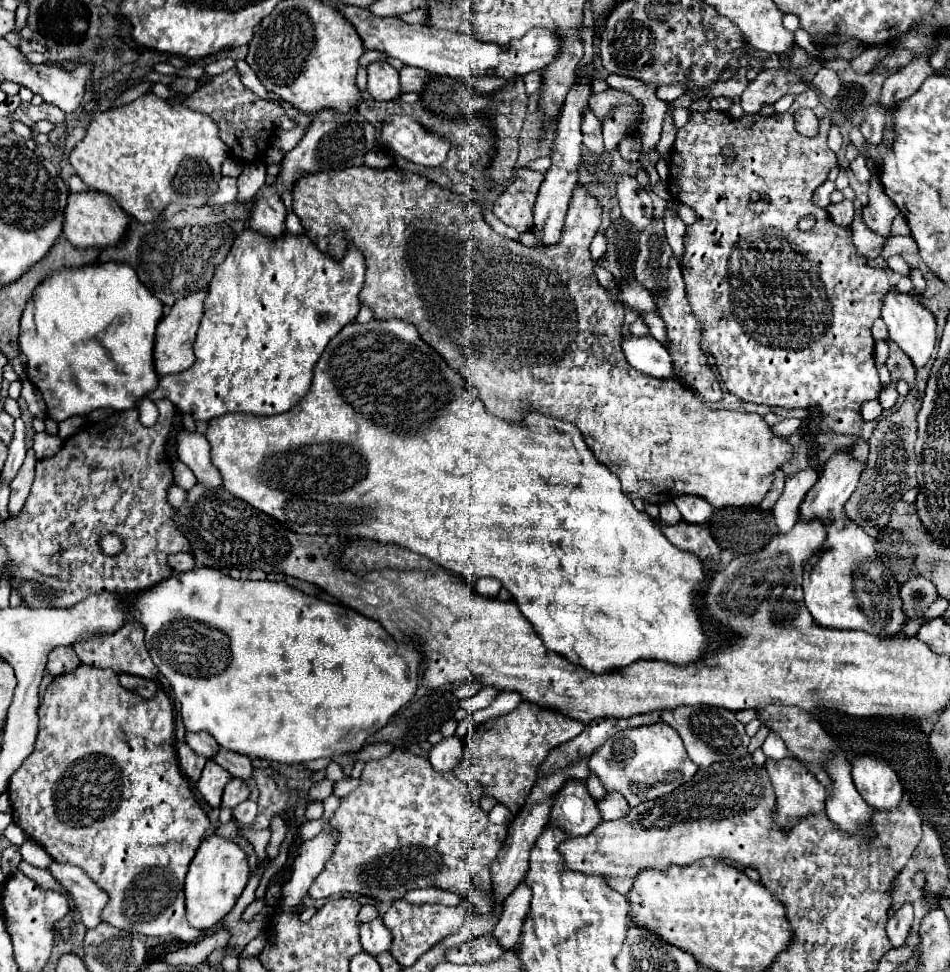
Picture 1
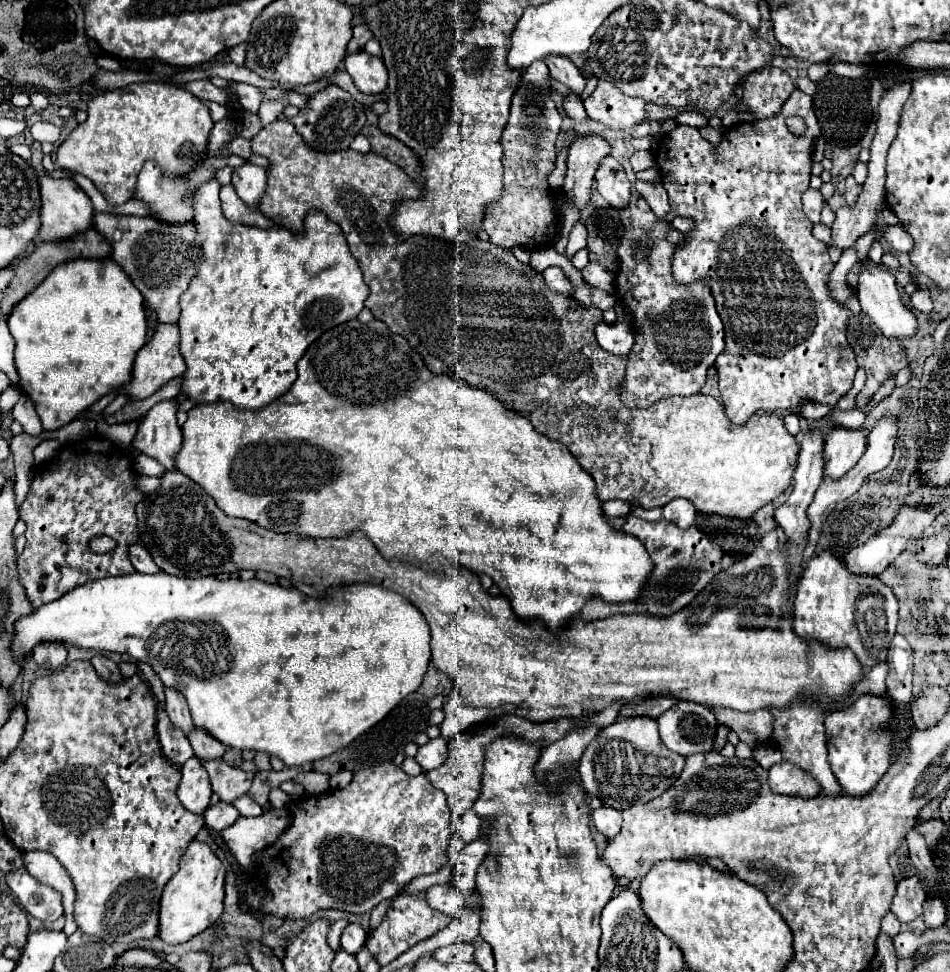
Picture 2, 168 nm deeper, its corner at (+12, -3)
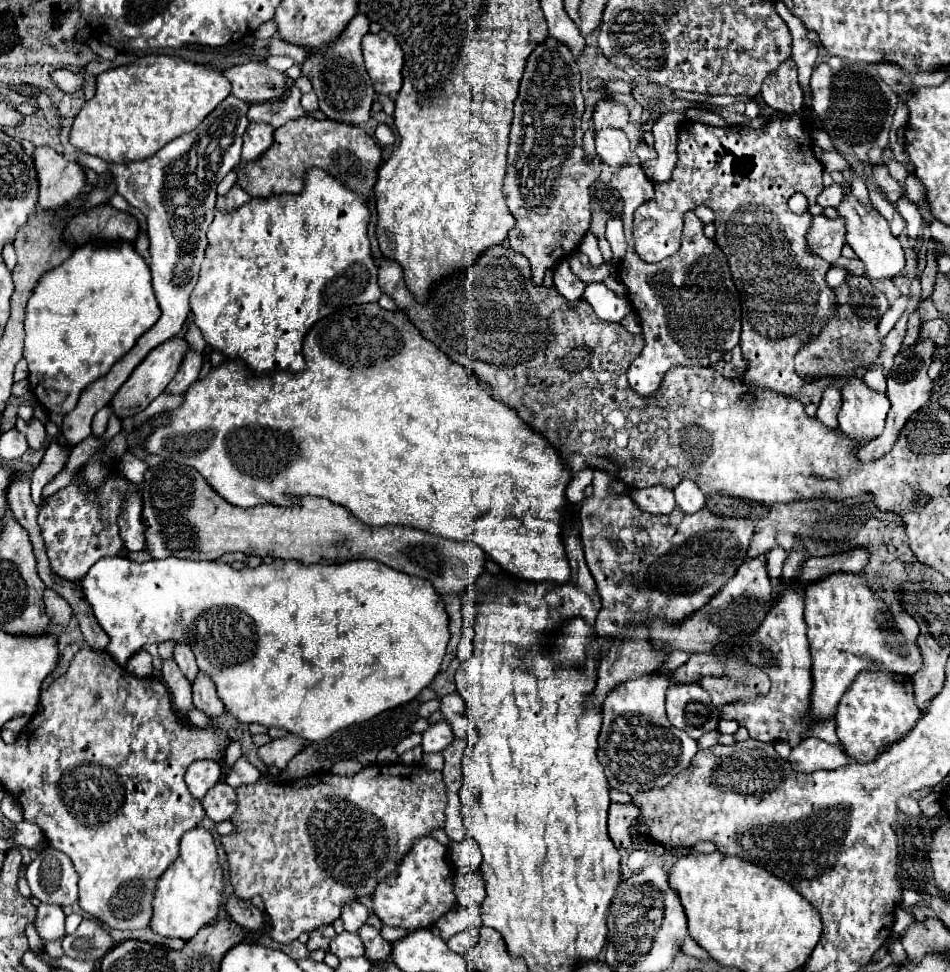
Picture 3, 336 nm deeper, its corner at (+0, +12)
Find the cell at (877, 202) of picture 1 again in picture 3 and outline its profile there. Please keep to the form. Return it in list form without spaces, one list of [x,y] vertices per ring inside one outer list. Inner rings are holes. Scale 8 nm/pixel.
[[[824,215],[814,217],[808,243],[814,253],[818,253],[828,263],[836,263],[840,259],[840,249],[846,243],[846,221],[842,217],[828,219]]]

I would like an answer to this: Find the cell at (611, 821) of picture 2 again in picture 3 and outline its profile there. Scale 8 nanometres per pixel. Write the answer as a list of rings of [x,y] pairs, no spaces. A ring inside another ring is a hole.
[[[612,803],[608,811],[608,833],[616,847],[628,847],[632,841],[632,821],[638,817],[638,809],[634,805]]]

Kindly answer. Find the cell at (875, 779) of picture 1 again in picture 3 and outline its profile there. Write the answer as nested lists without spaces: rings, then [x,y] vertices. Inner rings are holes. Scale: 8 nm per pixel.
[[[862,671],[852,687],[842,695],[836,711],[836,731],[838,739],[854,763],[870,763],[888,747],[908,733],[922,711],[914,703],[912,681],[906,675],[896,675],[890,671]]]

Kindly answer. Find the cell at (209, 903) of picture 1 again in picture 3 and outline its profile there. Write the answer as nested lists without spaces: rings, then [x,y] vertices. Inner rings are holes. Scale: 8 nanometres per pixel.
[[[196,827],[180,841],[180,855],[160,877],[154,893],[154,917],[150,927],[162,937],[192,939],[198,929],[212,923],[224,901],[224,871],[218,863],[214,837],[208,829]]]

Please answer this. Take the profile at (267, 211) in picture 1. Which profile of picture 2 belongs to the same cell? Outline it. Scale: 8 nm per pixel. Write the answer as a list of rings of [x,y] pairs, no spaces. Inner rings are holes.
[[[246,162],[246,164],[242,164],[242,168],[234,168],[232,186],[236,188],[236,194],[248,206],[256,208],[260,202],[260,196],[266,190],[266,170]]]

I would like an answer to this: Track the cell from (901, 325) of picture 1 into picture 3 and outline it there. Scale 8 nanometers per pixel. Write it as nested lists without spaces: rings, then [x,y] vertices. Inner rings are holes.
[[[848,195],[838,205],[838,213],[840,213],[840,217],[846,219],[846,231],[848,231],[846,243],[854,249],[858,259],[864,263],[868,279],[872,279],[872,281],[892,279],[904,269],[904,265],[906,265],[904,249],[902,249],[900,241],[890,233],[886,219],[878,211],[868,211],[866,207],[860,205],[860,201],[854,195]]]

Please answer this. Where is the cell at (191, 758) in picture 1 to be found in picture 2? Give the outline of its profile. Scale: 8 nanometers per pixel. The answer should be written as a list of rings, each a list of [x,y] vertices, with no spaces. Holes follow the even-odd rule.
[[[158,704],[156,734],[158,734],[158,742],[162,746],[162,752],[170,762],[182,766],[188,758],[194,756],[194,750],[190,748],[188,738],[182,736],[182,732],[178,732],[178,728],[174,728],[174,724],[170,724],[170,718],[164,712],[164,704]]]

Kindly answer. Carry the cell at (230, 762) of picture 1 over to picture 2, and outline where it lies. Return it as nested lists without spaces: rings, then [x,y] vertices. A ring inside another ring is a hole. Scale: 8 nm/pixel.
[[[194,728],[194,732],[190,732],[188,736],[192,748],[194,748],[194,754],[196,758],[206,758],[206,760],[216,760],[216,758],[222,758],[226,746],[218,740],[214,740],[214,736],[210,736],[206,730],[202,728]]]

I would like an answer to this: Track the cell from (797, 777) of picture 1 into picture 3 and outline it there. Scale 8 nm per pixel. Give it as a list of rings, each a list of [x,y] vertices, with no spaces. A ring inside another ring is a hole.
[[[808,737],[794,747],[788,761],[792,769],[800,773],[814,773],[820,769],[832,771],[848,765],[848,757],[840,745],[830,745],[816,737]]]

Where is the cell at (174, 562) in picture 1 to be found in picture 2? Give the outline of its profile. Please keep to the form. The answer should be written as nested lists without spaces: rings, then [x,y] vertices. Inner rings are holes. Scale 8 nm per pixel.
[[[130,544],[130,562],[134,564],[136,572],[146,572],[146,574],[160,572],[160,568],[154,564],[152,556],[142,544]]]

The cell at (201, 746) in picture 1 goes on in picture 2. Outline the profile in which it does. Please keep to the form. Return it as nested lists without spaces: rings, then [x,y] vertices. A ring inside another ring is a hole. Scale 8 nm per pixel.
[[[164,688],[164,694],[166,694],[166,712],[168,712],[170,720],[174,722],[174,726],[182,728],[184,734],[190,734],[194,728],[194,722],[188,712],[186,698],[180,696],[180,692],[174,688]]]

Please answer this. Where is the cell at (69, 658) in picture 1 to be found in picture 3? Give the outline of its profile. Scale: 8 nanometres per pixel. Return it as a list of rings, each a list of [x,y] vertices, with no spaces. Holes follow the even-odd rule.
[[[46,589],[44,603],[46,603],[46,615],[50,617],[50,621],[54,621],[56,625],[62,625],[62,627],[66,627],[70,623],[72,609],[66,601],[62,601],[62,597],[58,597],[58,593],[50,593],[50,589]]]

